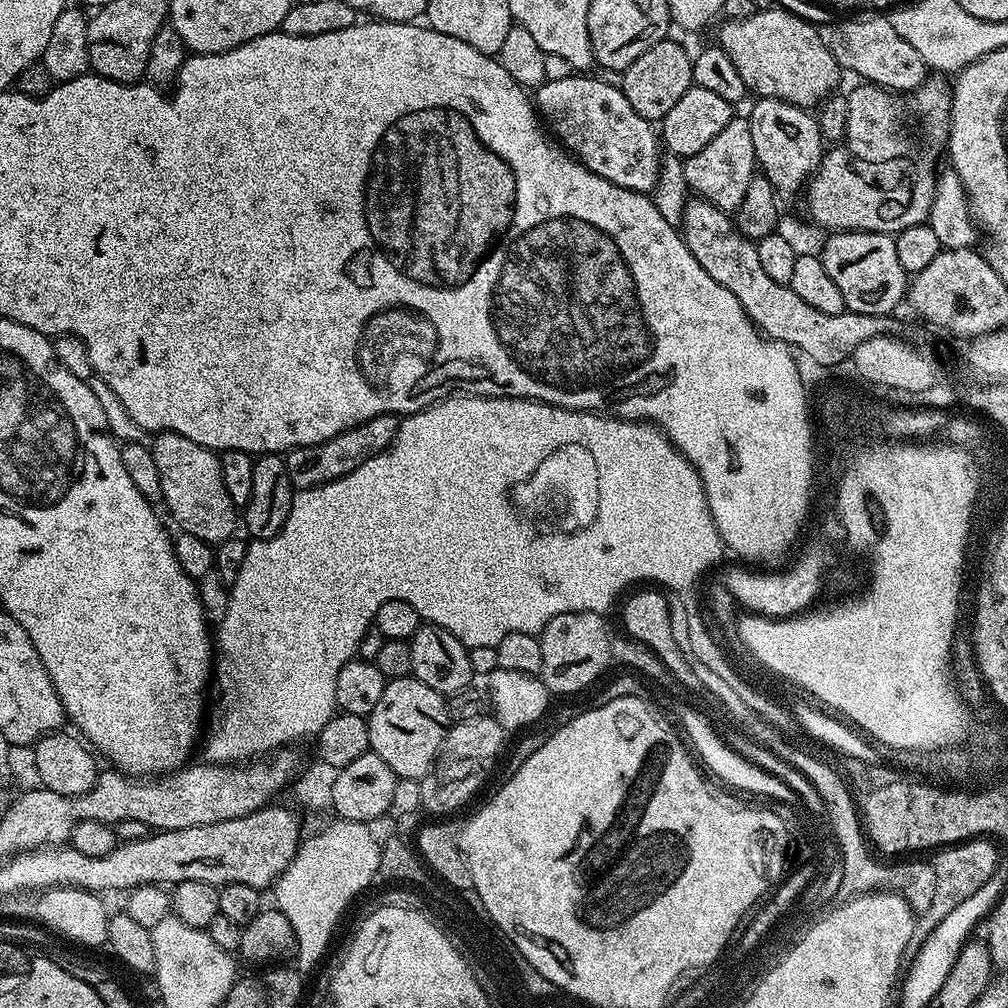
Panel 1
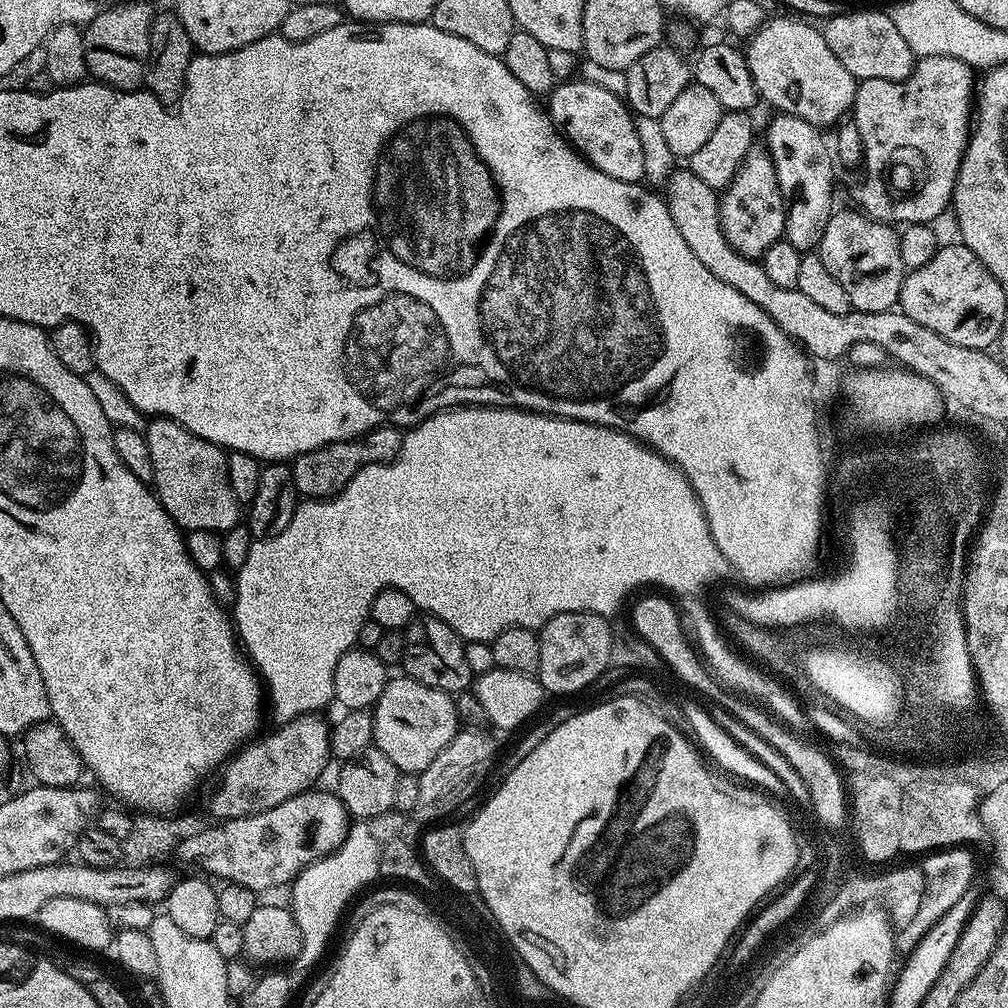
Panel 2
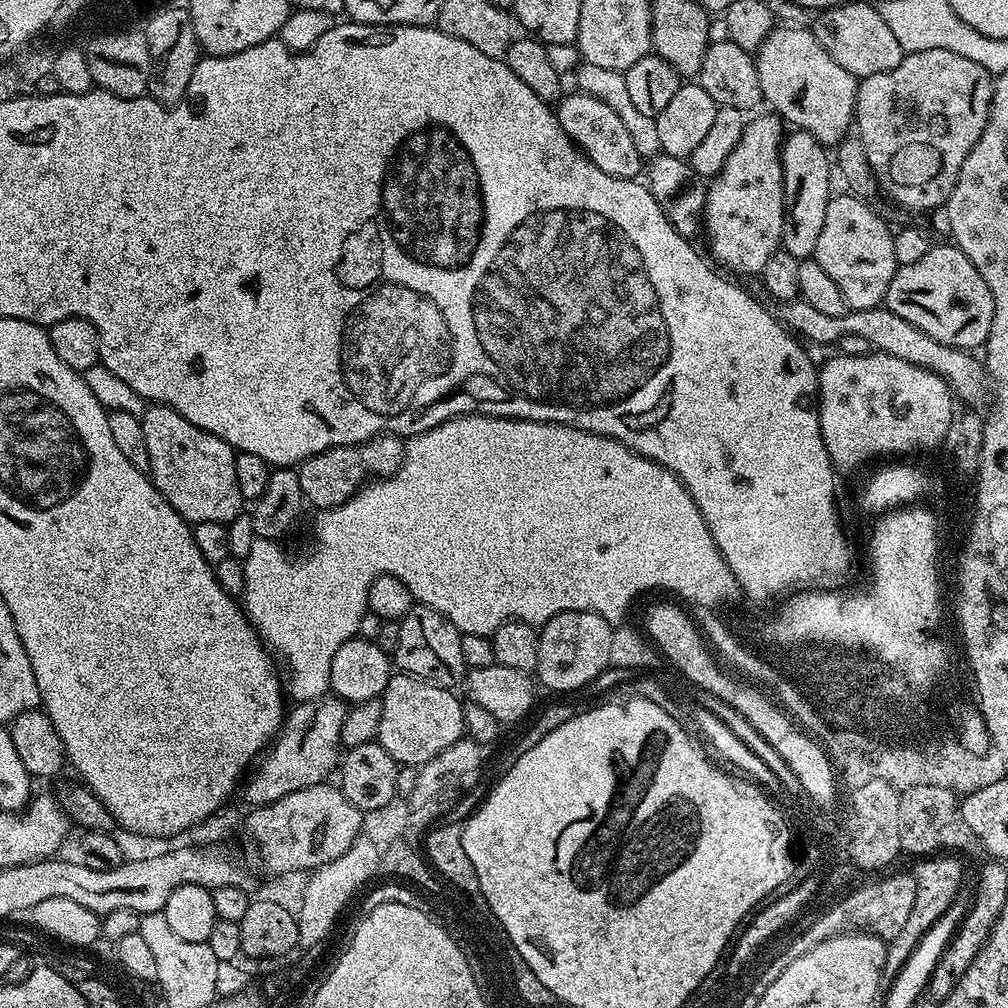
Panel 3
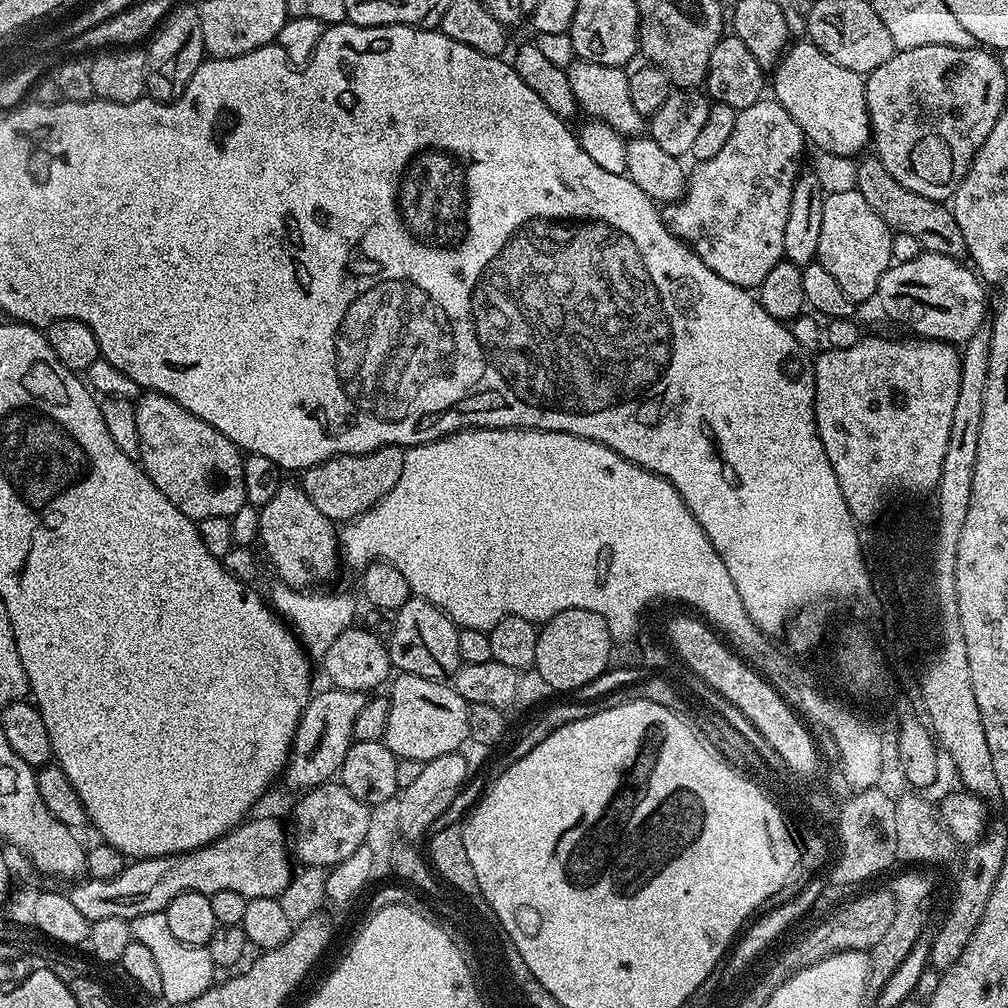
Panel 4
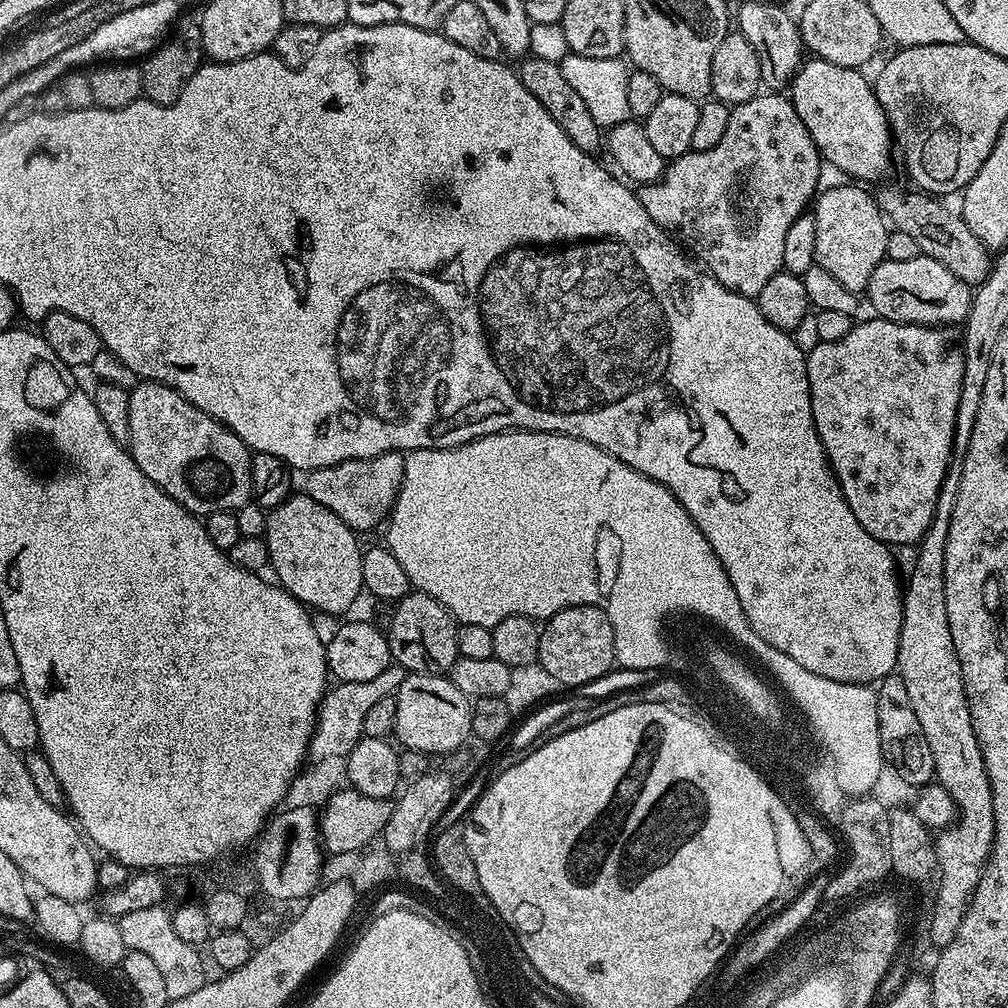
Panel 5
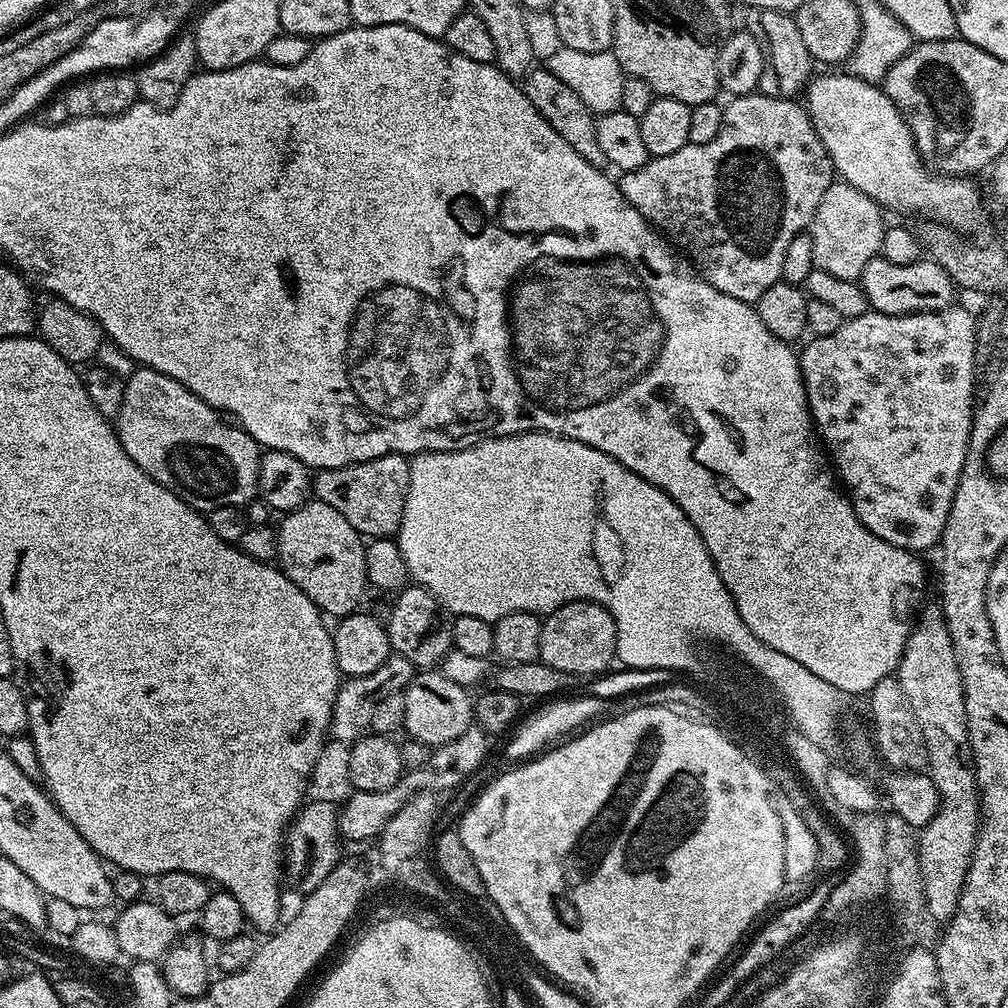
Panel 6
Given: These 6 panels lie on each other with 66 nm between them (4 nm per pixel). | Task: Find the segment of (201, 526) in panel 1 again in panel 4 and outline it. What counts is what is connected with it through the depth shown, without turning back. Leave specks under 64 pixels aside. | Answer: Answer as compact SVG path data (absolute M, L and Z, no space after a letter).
M145 391L135 406L140 439L138 460L150 482L194 521L219 516L231 518L246 503L241 449L229 436L214 430L214 426L202 422L202 418L160 392Z

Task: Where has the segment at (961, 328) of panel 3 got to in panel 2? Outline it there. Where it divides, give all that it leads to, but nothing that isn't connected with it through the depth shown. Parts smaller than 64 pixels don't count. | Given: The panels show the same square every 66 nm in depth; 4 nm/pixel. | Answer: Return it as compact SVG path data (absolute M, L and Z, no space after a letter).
M962 242L937 247L934 258L926 266L911 269L900 287L899 311L905 312L918 326L942 334L954 346L988 350L999 341L1000 331L1006 323L1004 304L1006 297L998 282L978 262L978 258Z

